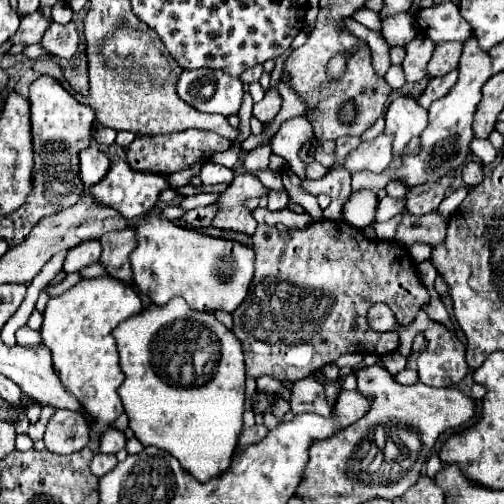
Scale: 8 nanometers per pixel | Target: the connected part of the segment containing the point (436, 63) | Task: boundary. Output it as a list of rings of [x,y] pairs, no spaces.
[[[443,42],[443,44],[437,44],[435,52],[433,52],[433,58],[427,64],[427,74],[431,78],[449,74],[451,70],[457,68],[461,52],[463,52],[463,44],[461,42]]]

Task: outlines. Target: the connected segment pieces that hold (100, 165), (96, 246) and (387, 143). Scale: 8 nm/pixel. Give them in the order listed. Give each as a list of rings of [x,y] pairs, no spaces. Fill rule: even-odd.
[[[85,148],[79,152],[79,174],[85,186],[97,184],[97,180],[101,180],[101,176],[105,176],[107,170],[109,170],[109,158],[105,152],[97,148]]]
[[[85,240],[83,244],[75,246],[69,250],[67,258],[65,258],[65,272],[79,272],[87,266],[91,266],[93,262],[97,262],[101,256],[101,244],[99,240]]]
[[[377,136],[371,142],[361,142],[357,150],[353,150],[345,158],[345,170],[351,174],[361,172],[361,170],[371,170],[371,172],[383,172],[389,166],[391,160],[391,142],[393,136]]]

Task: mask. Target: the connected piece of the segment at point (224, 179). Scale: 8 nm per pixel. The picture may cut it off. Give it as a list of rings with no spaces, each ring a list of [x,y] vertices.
[[[207,162],[201,172],[199,172],[199,178],[205,186],[213,186],[213,184],[229,184],[233,180],[233,170],[231,168],[225,168],[221,164],[213,164],[213,162]]]

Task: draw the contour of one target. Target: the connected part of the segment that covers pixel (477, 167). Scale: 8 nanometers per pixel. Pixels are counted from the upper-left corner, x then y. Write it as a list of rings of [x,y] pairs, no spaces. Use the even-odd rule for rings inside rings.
[[[467,162],[461,170],[461,176],[463,176],[463,182],[467,186],[477,186],[481,180],[483,180],[483,170],[481,170],[481,164],[479,162]]]

